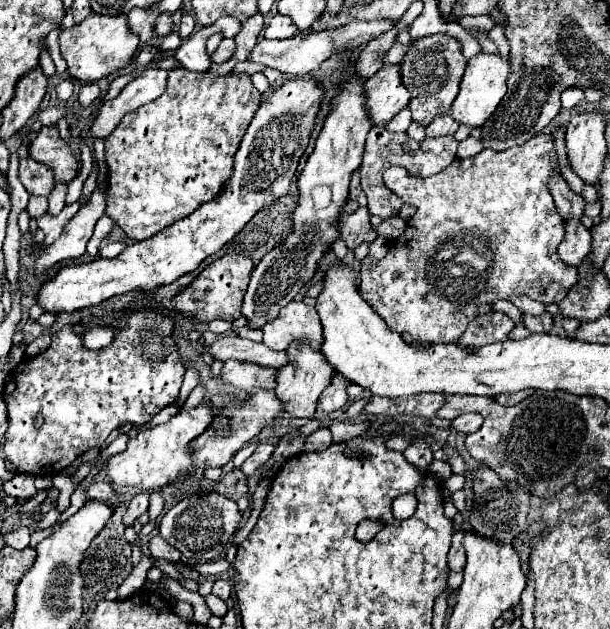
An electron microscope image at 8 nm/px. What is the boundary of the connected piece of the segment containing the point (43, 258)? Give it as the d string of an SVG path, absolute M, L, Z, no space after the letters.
M95 191L87 203L81 205L77 215L65 225L61 237L45 247L35 263L35 273L47 271L51 265L63 259L75 259L85 253L85 245L93 235L93 227L99 217L105 213L105 197L101 191Z

